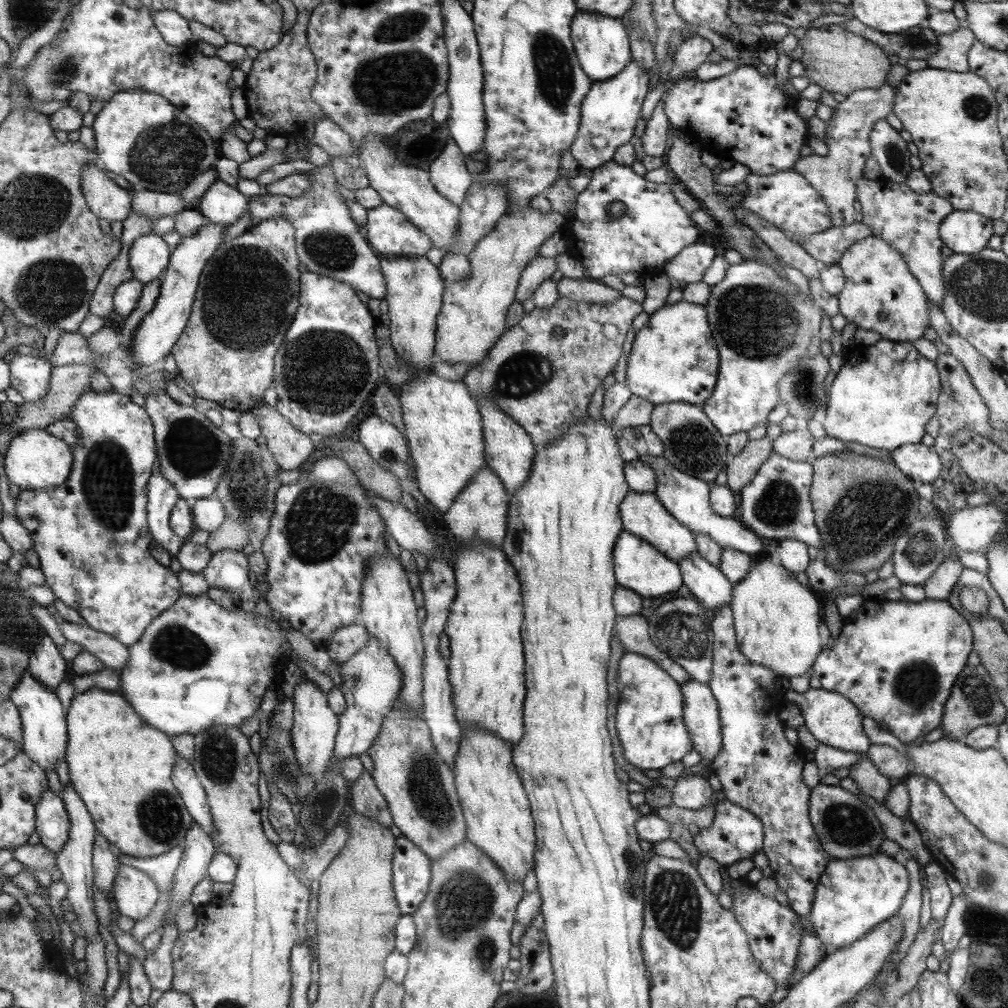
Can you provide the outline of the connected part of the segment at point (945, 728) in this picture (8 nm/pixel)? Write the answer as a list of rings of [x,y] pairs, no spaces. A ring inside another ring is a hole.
[[[981,664],[978,666],[965,665],[953,683],[951,694],[944,706],[944,714],[940,722],[942,738],[958,741],[961,736],[967,736],[973,728],[983,724],[1000,725],[1004,722],[1006,714],[995,682],[987,670]]]

